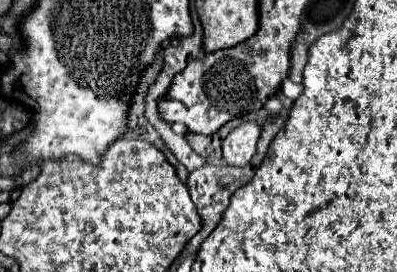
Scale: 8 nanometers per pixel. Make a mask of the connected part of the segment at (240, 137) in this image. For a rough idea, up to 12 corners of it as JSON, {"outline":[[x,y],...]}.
{"outline":[[243,122],[223,142],[223,160],[245,166],[261,126]]}

